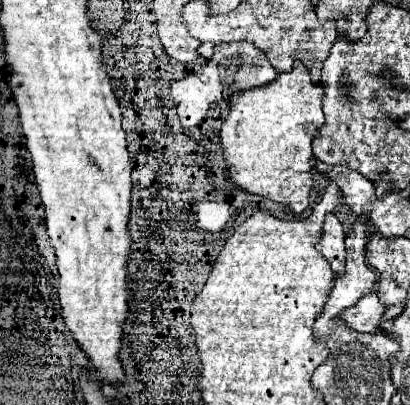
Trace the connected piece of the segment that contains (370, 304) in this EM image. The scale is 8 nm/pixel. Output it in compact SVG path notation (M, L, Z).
M376 294L362 296L354 306L340 312L338 320L342 320L348 328L356 332L378 332L378 324L384 316L384 304L380 304Z

